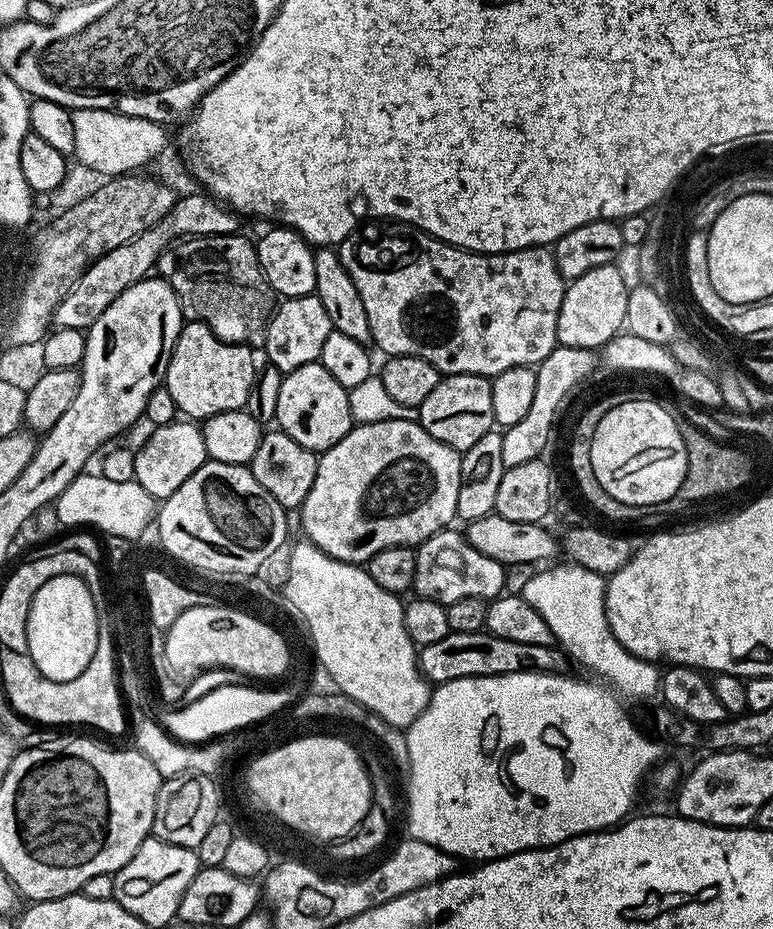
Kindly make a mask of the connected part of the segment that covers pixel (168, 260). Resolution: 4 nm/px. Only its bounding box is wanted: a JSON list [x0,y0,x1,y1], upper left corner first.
[158,234,278,345]

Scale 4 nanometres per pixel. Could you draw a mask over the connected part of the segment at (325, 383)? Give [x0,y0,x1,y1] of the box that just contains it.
[275,362,354,454]

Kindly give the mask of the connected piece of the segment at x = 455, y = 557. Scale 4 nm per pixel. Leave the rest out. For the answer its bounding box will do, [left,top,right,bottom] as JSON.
[415,531,505,605]

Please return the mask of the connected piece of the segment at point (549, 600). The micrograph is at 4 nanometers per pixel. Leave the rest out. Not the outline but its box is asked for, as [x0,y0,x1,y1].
[523,562,661,696]

